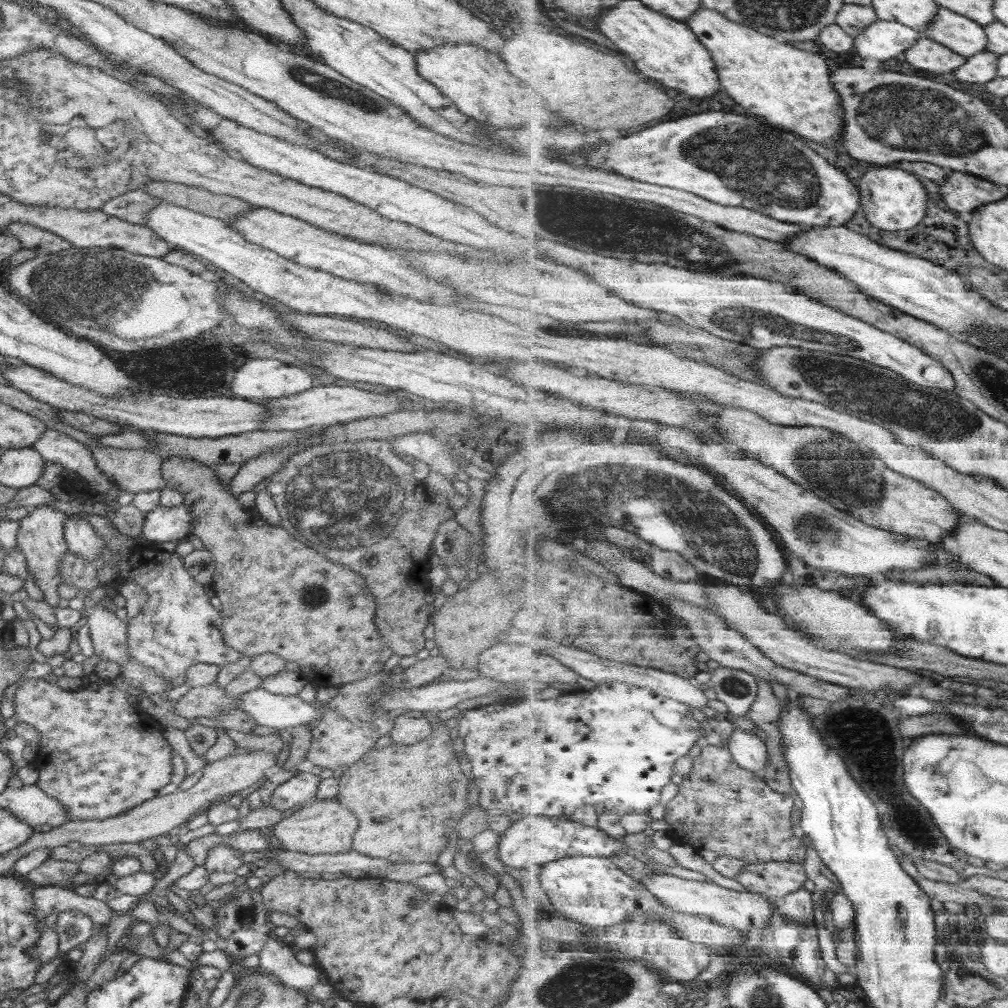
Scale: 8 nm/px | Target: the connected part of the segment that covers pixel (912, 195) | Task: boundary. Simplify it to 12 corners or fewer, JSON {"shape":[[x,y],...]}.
{"shape":[[900,166],[860,180],[874,229],[910,230],[928,216],[928,188]]}

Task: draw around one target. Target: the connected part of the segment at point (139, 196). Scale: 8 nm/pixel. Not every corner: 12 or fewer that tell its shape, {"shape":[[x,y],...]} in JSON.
{"shape":[[144,188],[128,190],[102,211],[146,225],[146,213],[162,203]]}

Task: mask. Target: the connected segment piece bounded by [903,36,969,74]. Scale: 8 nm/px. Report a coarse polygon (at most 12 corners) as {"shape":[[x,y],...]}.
{"shape":[[928,36],[903,58],[918,69],[955,72],[966,55]]}

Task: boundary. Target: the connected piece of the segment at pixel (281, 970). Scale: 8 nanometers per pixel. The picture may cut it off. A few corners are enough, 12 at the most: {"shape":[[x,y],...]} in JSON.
{"shape":[[267,935],[260,968],[309,994],[320,969],[300,963],[293,946]]}

